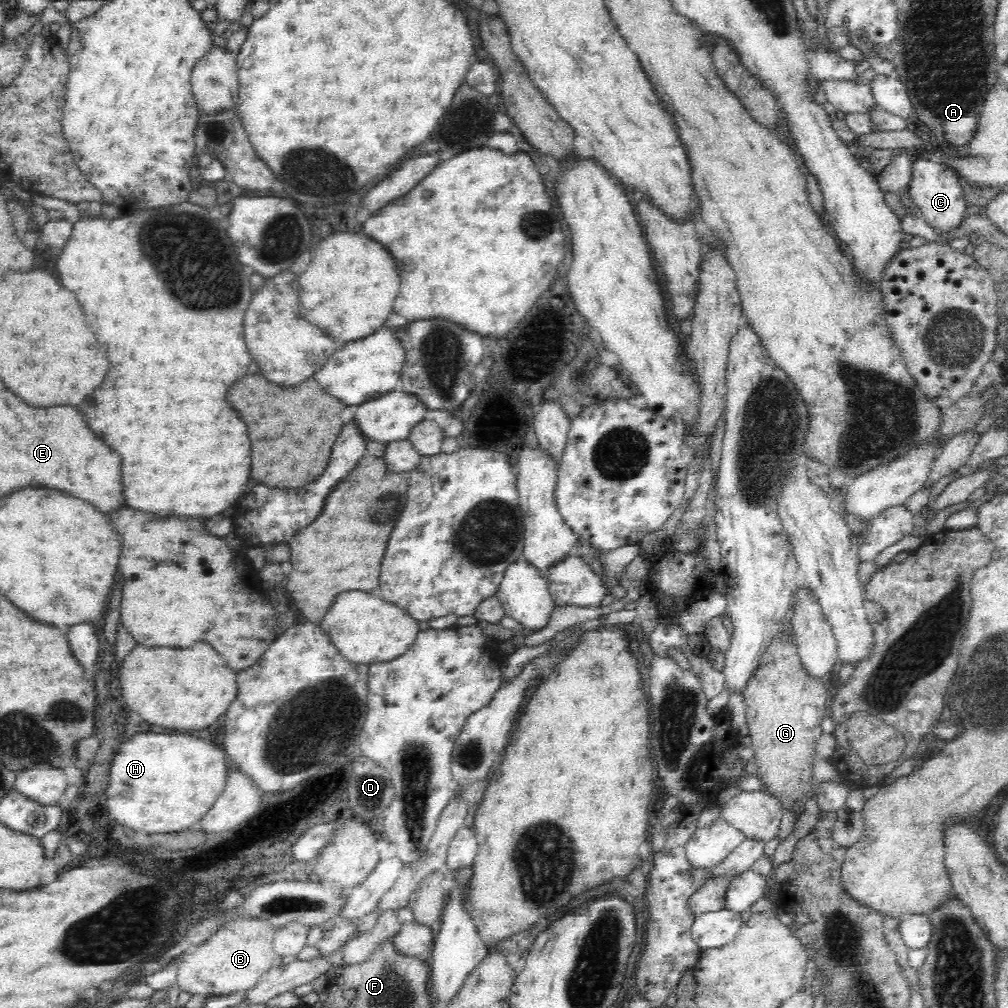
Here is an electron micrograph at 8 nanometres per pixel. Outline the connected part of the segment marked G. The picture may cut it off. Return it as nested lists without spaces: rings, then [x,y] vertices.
[[[786,630],[773,636],[761,653],[760,664],[743,688],[744,707],[746,707],[749,736],[754,751],[754,764],[758,767],[757,777],[762,781],[766,792],[778,797],[784,810],[793,805],[798,797],[803,797],[808,785],[812,784],[816,740],[823,733],[820,723],[825,717],[825,707],[829,703],[828,679],[814,677],[802,665],[795,640]]]

